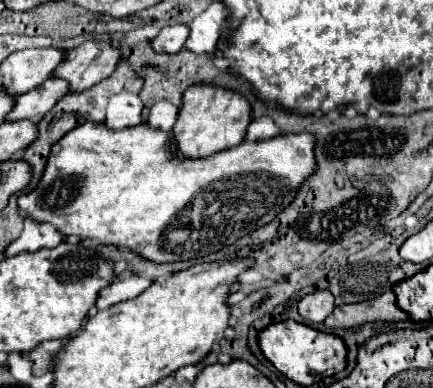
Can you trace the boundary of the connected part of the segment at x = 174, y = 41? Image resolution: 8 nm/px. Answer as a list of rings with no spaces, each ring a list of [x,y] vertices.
[[[178,24],[178,26],[166,26],[160,30],[160,34],[152,40],[152,48],[156,52],[166,52],[166,54],[176,54],[182,50],[184,42],[188,40],[188,26]]]

